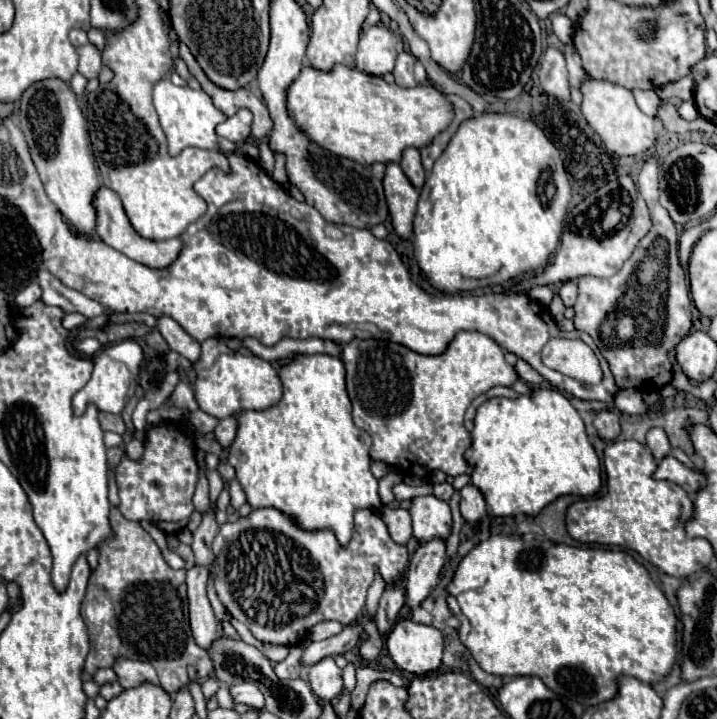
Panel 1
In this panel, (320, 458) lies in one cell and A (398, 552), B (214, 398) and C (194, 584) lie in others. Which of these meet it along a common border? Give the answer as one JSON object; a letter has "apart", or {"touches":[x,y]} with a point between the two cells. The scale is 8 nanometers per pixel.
{"A":{"touches":[320,528]},"B":{"touches":[270,406]},"C":"apart"}

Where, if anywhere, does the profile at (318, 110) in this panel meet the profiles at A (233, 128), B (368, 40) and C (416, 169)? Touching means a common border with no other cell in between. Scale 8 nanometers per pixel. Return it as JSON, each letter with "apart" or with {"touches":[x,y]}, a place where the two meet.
{"A":"apart","B":{"touches":[367,72]},"C":{"touches":[405,149]}}

